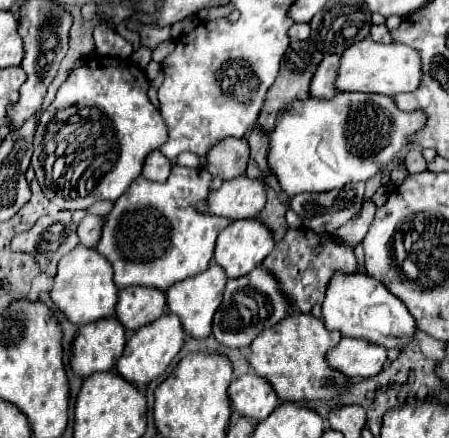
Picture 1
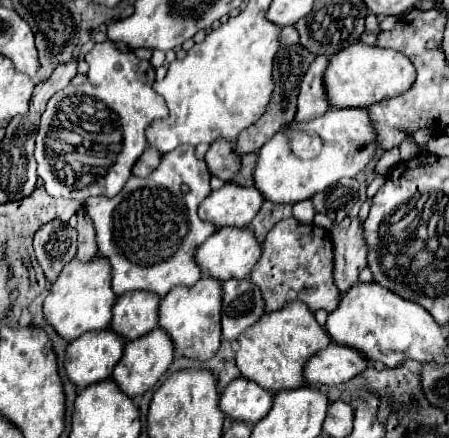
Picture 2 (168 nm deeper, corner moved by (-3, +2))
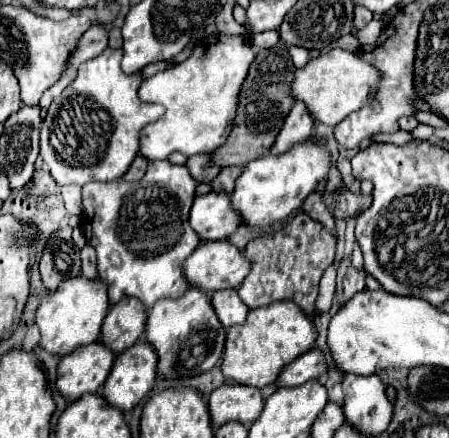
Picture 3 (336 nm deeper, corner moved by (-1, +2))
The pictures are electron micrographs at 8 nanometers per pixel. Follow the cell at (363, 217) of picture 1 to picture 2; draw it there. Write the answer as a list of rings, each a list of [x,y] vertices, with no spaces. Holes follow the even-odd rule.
[[[345,218],[331,228],[331,240],[335,246],[335,284],[341,292],[347,292],[367,266],[363,224],[357,218]]]

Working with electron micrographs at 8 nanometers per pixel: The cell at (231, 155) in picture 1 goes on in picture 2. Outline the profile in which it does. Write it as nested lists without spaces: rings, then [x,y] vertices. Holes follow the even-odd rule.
[[[217,140],[209,146],[205,154],[205,164],[209,172],[225,182],[231,182],[231,178],[239,172],[241,156],[233,152],[233,144],[227,140]]]

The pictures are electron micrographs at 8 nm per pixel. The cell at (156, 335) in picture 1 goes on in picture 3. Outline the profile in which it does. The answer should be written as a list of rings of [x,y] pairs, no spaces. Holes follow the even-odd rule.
[[[145,340],[117,354],[115,366],[101,390],[105,400],[123,412],[131,410],[153,388],[157,360],[155,348]]]

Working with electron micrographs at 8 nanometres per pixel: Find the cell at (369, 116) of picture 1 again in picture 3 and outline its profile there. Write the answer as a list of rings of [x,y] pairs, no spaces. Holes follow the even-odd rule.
[[[307,140],[295,144],[285,154],[267,154],[263,158],[251,160],[235,182],[231,202],[249,226],[273,224],[297,212],[303,206],[305,198],[315,192],[317,184],[329,176],[331,168],[331,152],[327,150],[325,140]]]

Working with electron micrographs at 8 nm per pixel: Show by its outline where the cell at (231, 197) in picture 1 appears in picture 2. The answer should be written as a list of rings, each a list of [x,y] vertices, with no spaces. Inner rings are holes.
[[[233,182],[211,192],[199,206],[199,218],[215,224],[215,228],[245,228],[263,204],[263,196],[255,188],[243,188]]]

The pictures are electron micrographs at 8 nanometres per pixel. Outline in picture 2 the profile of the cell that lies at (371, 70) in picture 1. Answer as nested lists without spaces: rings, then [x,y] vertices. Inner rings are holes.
[[[355,42],[345,50],[339,50],[329,58],[329,66],[325,68],[325,94],[329,98],[329,108],[365,108],[377,104],[381,100],[403,94],[411,88],[415,80],[415,66],[407,56],[389,48],[367,46]]]

